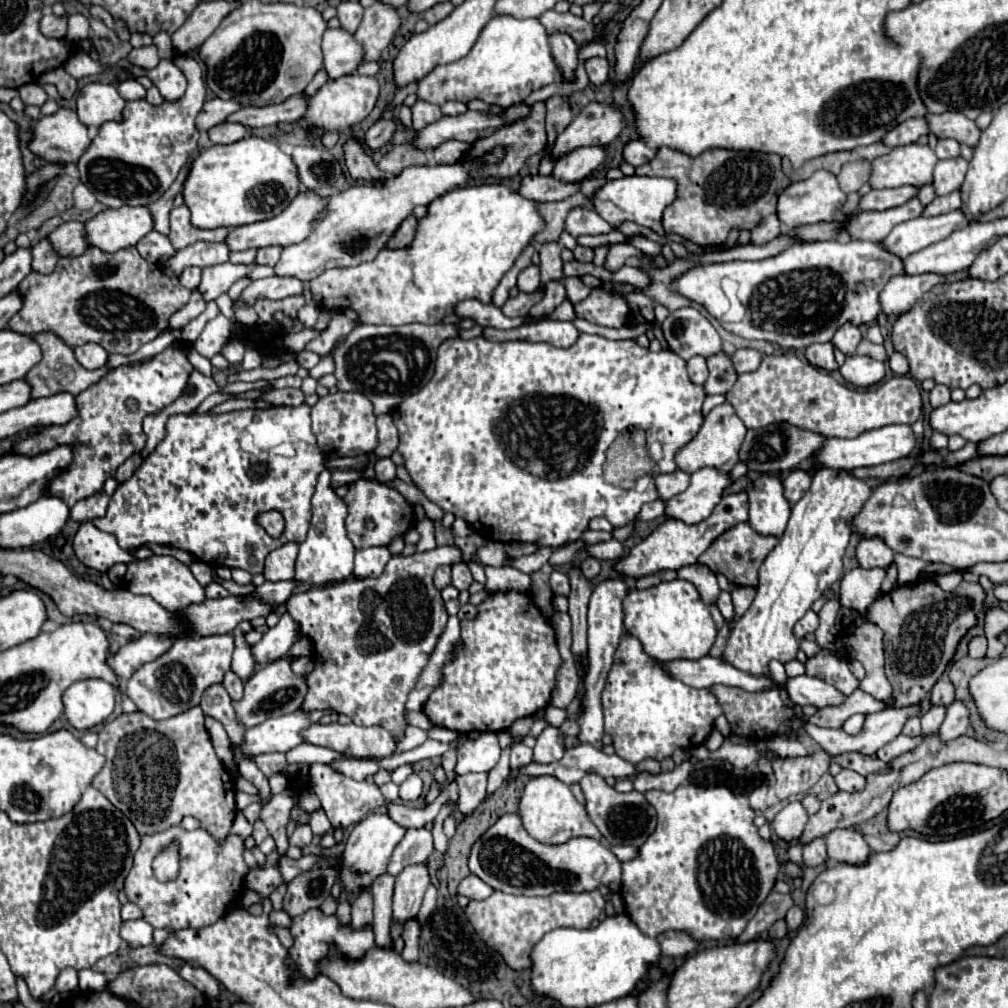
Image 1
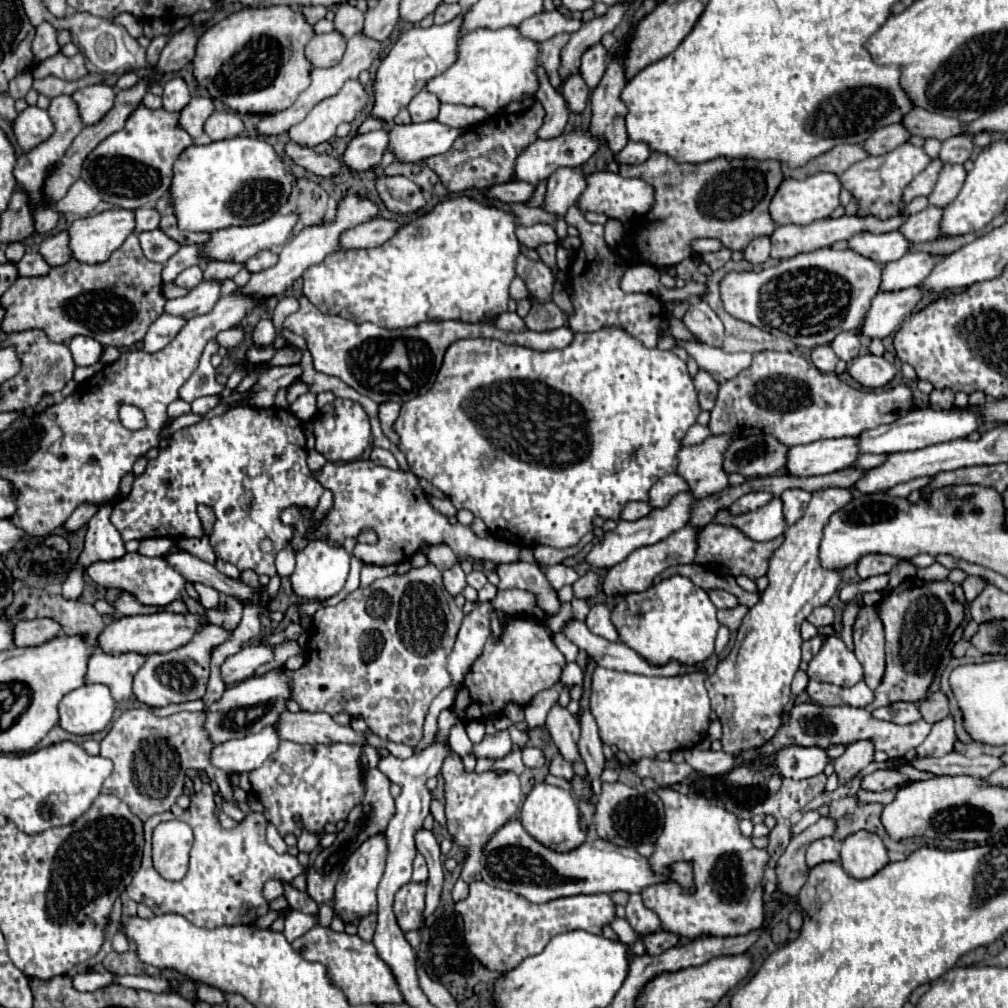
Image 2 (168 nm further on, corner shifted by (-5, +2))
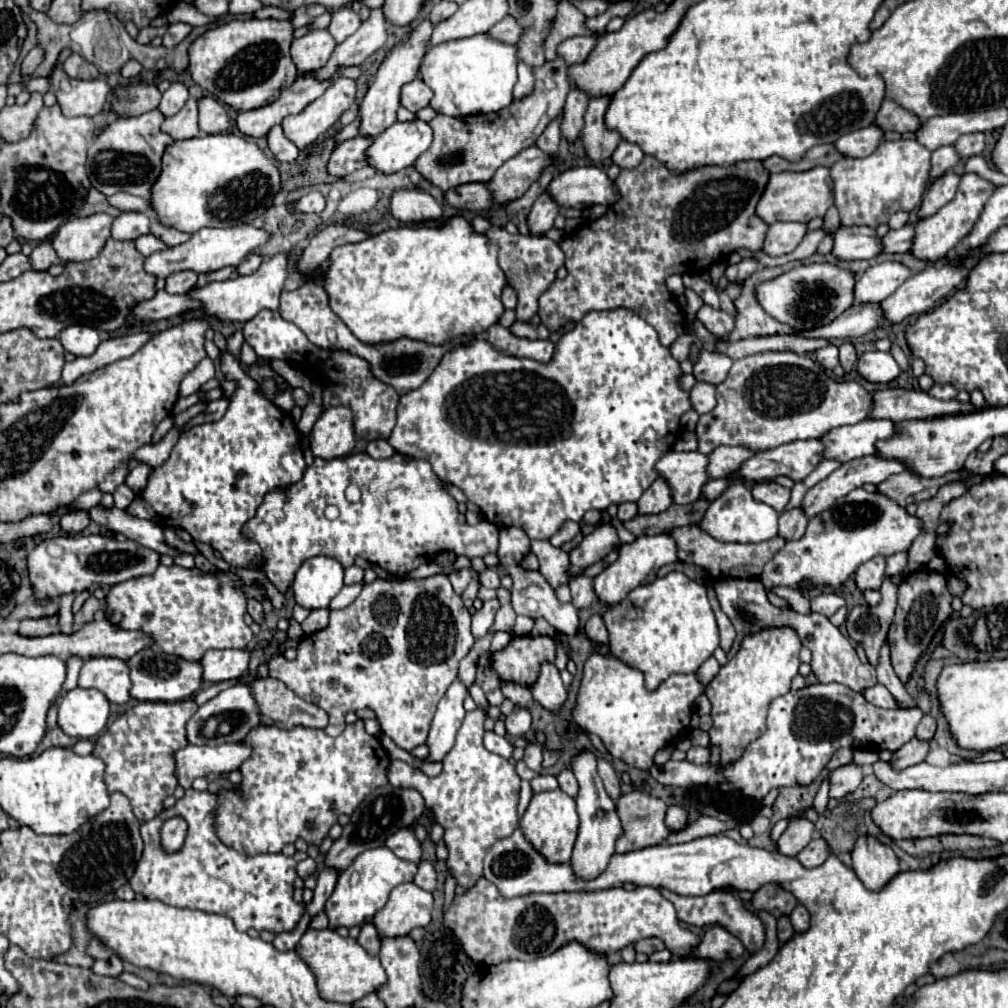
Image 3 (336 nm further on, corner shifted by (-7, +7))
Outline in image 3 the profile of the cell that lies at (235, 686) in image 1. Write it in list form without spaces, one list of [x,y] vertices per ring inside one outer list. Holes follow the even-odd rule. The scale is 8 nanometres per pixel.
[[[209,650],[199,660],[203,666],[203,680],[225,682],[239,678],[249,664],[249,650]]]

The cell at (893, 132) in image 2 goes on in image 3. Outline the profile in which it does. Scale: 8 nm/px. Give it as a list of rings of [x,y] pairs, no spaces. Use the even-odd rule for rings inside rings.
[[[867,126],[861,130],[853,130],[849,134],[843,134],[835,144],[835,148],[849,158],[863,158],[869,156],[881,142],[883,130],[877,130],[877,126]]]

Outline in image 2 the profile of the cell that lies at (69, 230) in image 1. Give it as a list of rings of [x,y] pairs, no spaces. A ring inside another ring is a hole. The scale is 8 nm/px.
[[[61,231],[55,235],[49,235],[43,239],[39,245],[39,253],[45,257],[45,261],[55,267],[63,265],[71,259],[71,249],[69,249],[69,231]]]

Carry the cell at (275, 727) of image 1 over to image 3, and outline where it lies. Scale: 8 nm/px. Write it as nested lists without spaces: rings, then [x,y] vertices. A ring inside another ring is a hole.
[[[221,744],[221,746],[185,746],[175,752],[175,776],[179,786],[187,788],[187,780],[205,778],[211,772],[223,774],[237,770],[241,762],[249,758],[249,746],[239,744]]]

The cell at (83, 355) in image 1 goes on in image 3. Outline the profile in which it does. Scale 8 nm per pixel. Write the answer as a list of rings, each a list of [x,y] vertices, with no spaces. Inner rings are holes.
[[[67,326],[65,330],[61,330],[59,340],[61,340],[63,348],[69,350],[71,354],[75,354],[75,356],[93,354],[93,350],[101,342],[97,330],[93,330],[89,326]]]

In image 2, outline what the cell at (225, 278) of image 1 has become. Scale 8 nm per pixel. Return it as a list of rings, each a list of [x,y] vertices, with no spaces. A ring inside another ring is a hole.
[[[203,279],[197,287],[189,289],[185,297],[169,299],[165,311],[171,315],[179,315],[185,319],[191,319],[195,315],[203,315],[215,307],[215,303],[221,297],[221,283],[217,279]]]

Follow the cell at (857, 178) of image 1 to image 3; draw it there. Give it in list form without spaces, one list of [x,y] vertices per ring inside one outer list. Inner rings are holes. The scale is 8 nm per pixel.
[[[829,208],[827,214],[823,216],[823,232],[827,236],[833,236],[833,232],[839,228],[839,214],[835,208]]]

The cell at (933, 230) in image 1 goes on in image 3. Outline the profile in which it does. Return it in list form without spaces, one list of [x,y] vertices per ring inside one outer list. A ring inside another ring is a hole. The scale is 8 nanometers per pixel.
[[[841,226],[833,236],[831,254],[837,260],[869,260],[881,254],[881,240],[869,226]]]

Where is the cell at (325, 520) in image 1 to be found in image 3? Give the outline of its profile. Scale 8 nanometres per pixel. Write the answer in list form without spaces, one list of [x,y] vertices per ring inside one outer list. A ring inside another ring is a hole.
[[[311,558],[293,580],[295,602],[307,610],[327,608],[343,588],[343,572],[343,566],[335,558]]]

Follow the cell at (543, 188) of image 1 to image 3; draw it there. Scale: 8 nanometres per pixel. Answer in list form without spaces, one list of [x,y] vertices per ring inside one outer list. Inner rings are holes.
[[[461,184],[453,190],[445,192],[445,202],[459,210],[469,212],[483,212],[493,206],[491,192],[485,184]]]

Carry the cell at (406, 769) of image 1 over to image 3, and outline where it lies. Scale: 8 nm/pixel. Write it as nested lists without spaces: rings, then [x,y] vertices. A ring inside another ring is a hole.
[[[515,706],[515,710],[505,720],[505,726],[511,736],[523,736],[531,728],[531,712],[527,708]]]

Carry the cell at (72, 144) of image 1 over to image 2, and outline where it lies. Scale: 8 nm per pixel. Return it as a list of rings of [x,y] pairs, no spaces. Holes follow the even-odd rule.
[[[27,107],[15,119],[13,131],[15,131],[17,143],[21,145],[21,149],[31,151],[39,143],[47,141],[53,135],[55,125],[53,125],[53,121],[51,121],[47,111],[39,109],[39,107]]]

